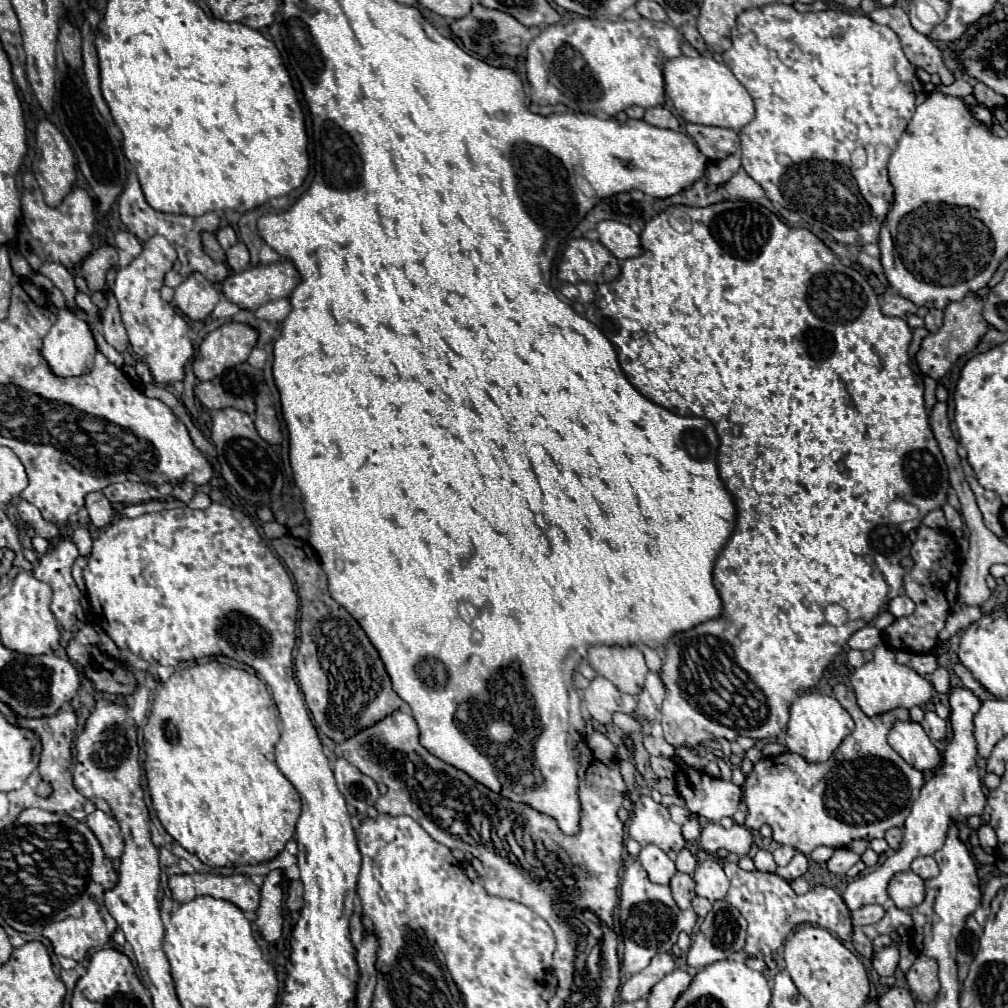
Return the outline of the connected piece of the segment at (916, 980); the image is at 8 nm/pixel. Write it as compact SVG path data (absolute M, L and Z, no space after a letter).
M919 955L915 959L915 963L907 971L905 979L907 979L907 985L909 985L911 993L923 1003L931 1003L939 993L937 961L927 957L927 955Z

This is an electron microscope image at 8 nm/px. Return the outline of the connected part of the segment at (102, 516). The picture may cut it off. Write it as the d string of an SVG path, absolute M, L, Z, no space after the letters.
M101 491L89 493L85 501L87 501L85 507L89 511L91 523L95 527L105 527L105 525L109 525L113 521L113 507L111 507L111 503L107 501L107 497Z

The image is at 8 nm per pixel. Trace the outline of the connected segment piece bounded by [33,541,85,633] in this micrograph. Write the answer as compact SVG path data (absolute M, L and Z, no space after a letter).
M61 541L57 547L49 549L39 565L33 569L39 581L45 581L53 589L51 611L63 629L75 633L81 623L85 623L85 613L81 607L81 591L71 577L71 565L79 557L73 541Z

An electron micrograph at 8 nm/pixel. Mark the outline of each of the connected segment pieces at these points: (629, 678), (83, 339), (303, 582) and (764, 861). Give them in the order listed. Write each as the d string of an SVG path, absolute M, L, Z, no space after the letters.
M593 645L589 647L587 663L597 671L597 675L607 677L621 693L641 693L647 665L637 647Z
M59 303L57 315L59 317L57 317L55 325L43 337L43 357L51 365L53 373L57 373L61 377L77 377L77 375L89 373L91 367L93 367L93 357L97 353L97 341L93 337L91 325L85 319L67 311L65 303Z
M291 535L273 539L273 549L277 555L285 561L285 567L291 571L297 593L301 599L301 617L299 617L299 647L295 655L295 675L299 681L299 687L305 695L305 703L311 711L311 717L321 733L325 733L335 743L347 741L347 737L353 737L359 733L359 729L367 729L367 725L375 725L375 721L381 721L383 717L389 717L393 711L399 711L403 707L403 699L393 691L391 679L383 667L383 661L379 659L377 649L369 643L365 631L359 627L359 623L337 603L327 591L327 577L321 569L317 551L303 539L295 539Z
M763 849L757 851L757 855L753 857L753 863L755 863L755 867L757 867L759 871L769 871L769 873L773 873L773 871L777 869L777 865L775 865L775 861L773 861L773 855L771 855L769 851L763 851Z

